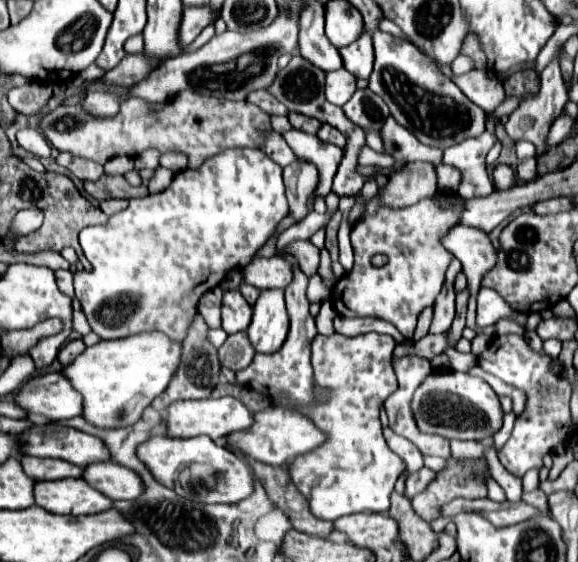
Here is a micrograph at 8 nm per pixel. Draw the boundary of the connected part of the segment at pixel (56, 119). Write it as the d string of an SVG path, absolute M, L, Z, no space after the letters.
M104 80L88 84L88 92L114 94L120 100L120 110L114 116L90 116L82 104L58 106L42 118L42 132L48 142L60 152L72 152L76 156L104 164L114 156L140 156L148 148L156 148L160 154L182 152L188 156L188 168L200 168L210 156L230 148L262 148L264 138L272 132L270 116L256 104L218 100L214 96L202 96L198 92L182 90L168 102L148 102L130 94L130 86L110 86Z

